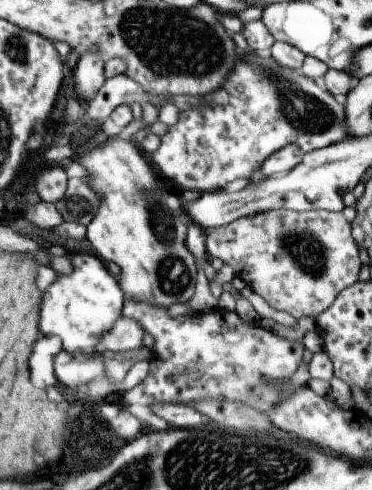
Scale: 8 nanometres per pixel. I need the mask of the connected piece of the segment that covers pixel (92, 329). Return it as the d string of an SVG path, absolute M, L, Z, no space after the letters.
M69 254L68 257L72 262L72 272L68 276L58 273L58 278L42 293L39 332L44 336L58 336L68 354L94 356L99 353L102 336L110 332L120 318L124 294L108 271L107 264L96 254Z

